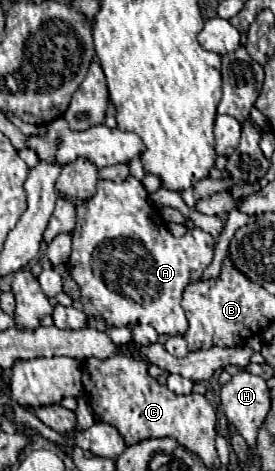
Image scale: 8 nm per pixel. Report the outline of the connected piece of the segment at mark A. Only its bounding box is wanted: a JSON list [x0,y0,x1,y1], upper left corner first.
[70,177,214,335]

